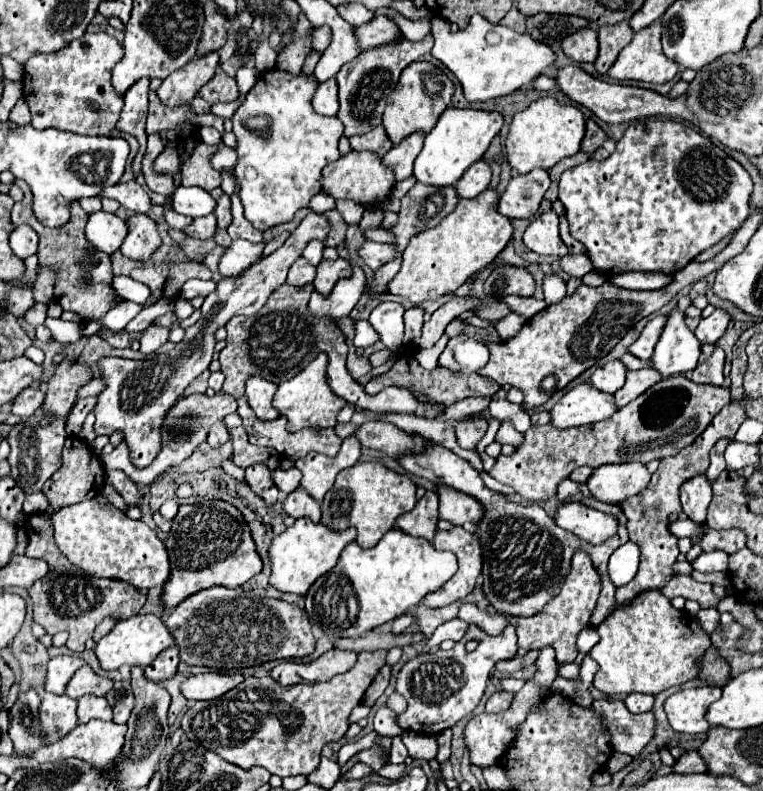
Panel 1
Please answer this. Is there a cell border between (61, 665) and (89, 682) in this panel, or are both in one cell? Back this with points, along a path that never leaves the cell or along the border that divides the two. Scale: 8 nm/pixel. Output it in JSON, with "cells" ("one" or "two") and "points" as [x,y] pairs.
{"cells":"two","points":[[65,693],[66,686],[68,685],[68,682],[72,679],[72,676],[80,668],[82,668],[82,666],[85,665]]}

